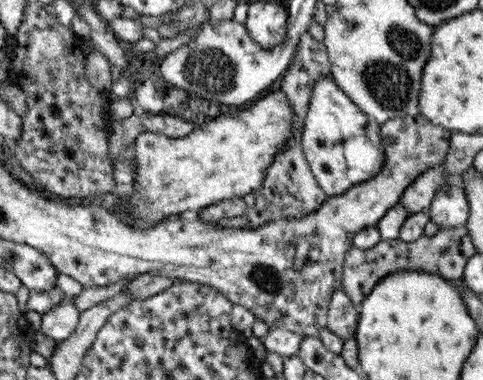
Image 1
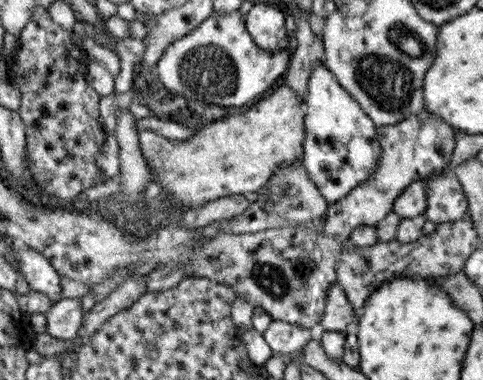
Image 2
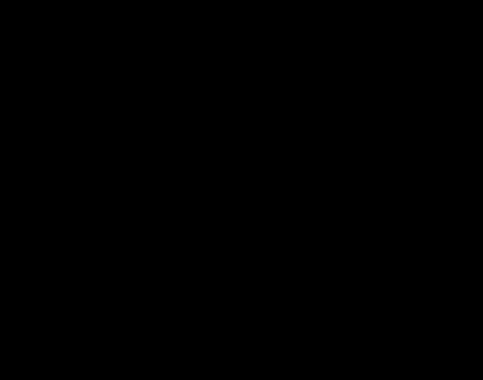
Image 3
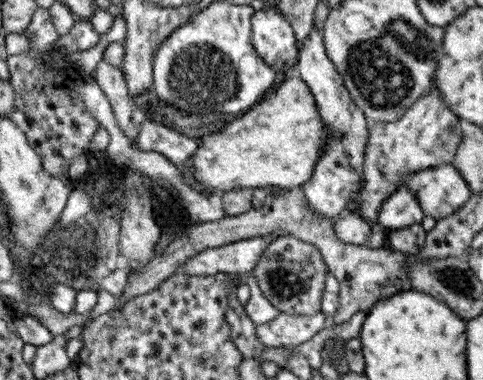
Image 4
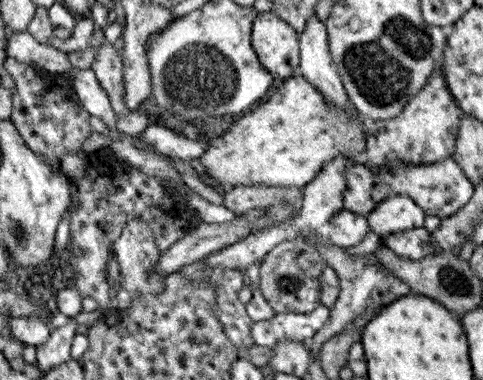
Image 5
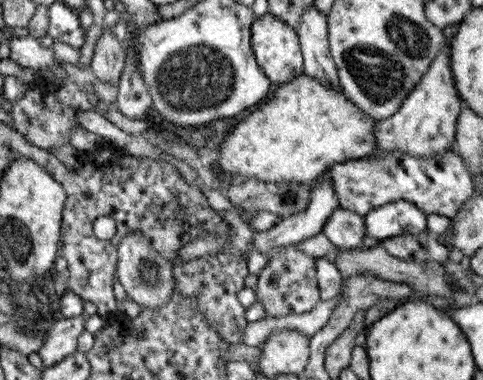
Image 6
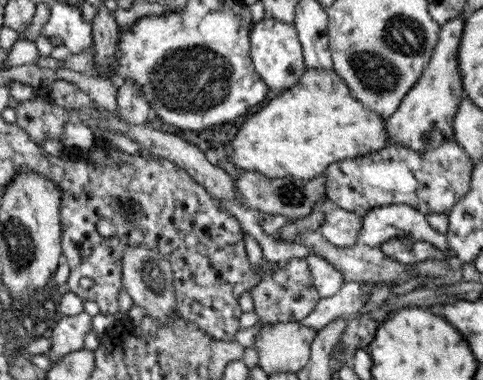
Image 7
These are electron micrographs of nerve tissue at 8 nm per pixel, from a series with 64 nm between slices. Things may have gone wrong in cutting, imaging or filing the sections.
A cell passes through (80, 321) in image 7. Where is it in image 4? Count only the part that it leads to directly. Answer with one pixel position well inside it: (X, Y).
(50, 359)

